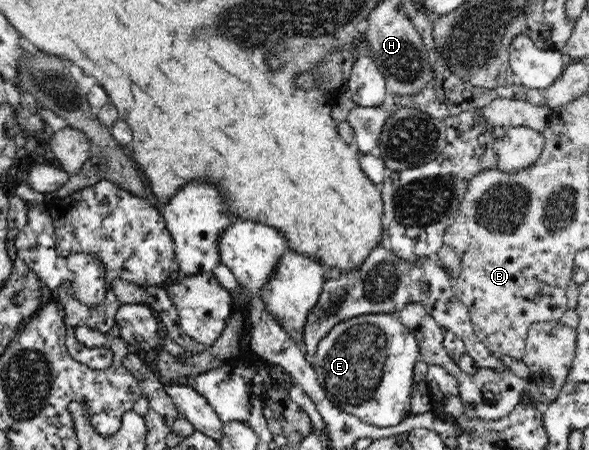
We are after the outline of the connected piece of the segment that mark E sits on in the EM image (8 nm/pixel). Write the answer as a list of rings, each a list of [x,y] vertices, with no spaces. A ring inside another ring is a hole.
[[[394,313],[359,315],[336,324],[310,357],[318,384],[338,409],[369,425],[391,427],[404,420],[415,373],[422,368],[419,341]]]

